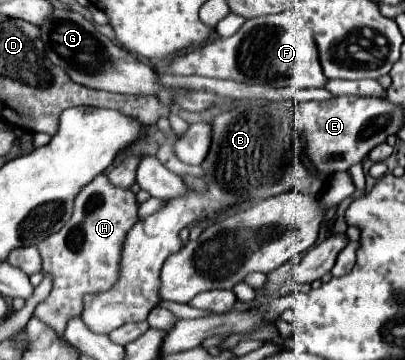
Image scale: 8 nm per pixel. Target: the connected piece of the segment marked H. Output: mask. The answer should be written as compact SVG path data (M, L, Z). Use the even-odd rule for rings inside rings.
M105 175L87 183L75 199L75 211L71 219L53 235L37 243L43 259L43 271L51 275L53 289L49 297L37 305L35 317L59 331L65 331L65 323L79 317L83 311L83 295L109 291L121 269L123 241L129 229L137 223L137 201L129 189L113 187Z

